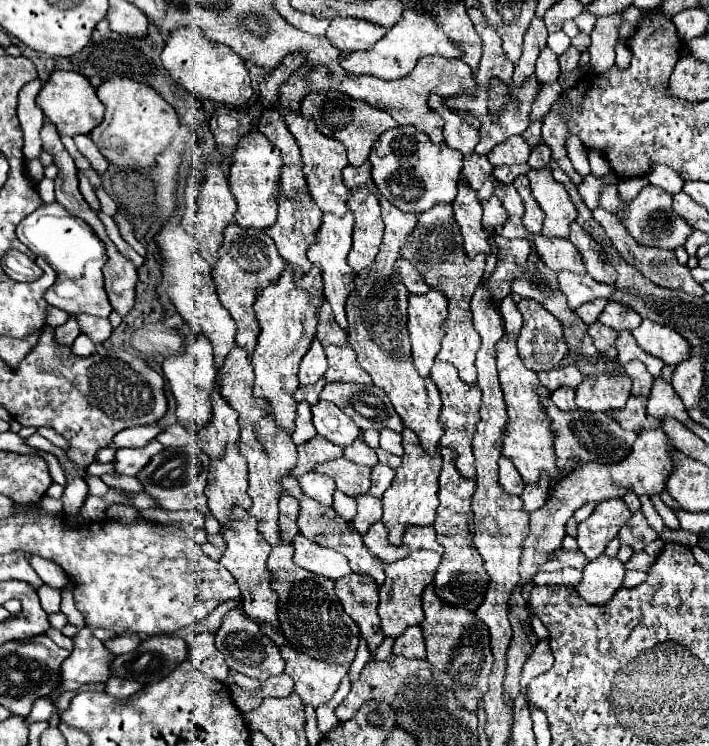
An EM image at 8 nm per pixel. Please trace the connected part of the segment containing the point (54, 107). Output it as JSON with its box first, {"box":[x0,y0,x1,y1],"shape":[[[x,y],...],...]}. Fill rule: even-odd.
{"box":[39,71,105,137],"shape":[[[53,71],[39,93],[39,107],[43,109],[45,117],[57,127],[57,133],[69,137],[91,133],[103,121],[105,113],[105,107],[97,99],[91,83],[75,71]]]}

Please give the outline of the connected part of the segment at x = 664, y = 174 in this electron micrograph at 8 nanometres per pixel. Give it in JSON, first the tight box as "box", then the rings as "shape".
{"box":[649,165,683,195],"shape":[[[665,165],[653,167],[653,171],[649,173],[649,183],[669,191],[671,195],[675,195],[683,189],[683,179],[671,167],[665,167]]]}

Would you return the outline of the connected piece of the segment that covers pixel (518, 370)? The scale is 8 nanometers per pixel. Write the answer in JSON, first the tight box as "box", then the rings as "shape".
{"box":[497,333,561,487],"shape":[[[507,333],[497,343],[497,371],[501,389],[507,403],[507,433],[503,439],[503,455],[507,455],[517,471],[521,473],[525,483],[535,483],[541,475],[541,471],[549,471],[551,475],[551,487],[559,481],[561,473],[555,467],[555,449],[553,449],[553,435],[551,435],[551,421],[547,419],[547,413],[543,411],[541,403],[549,397],[549,391],[539,383],[539,377],[535,371],[527,369],[517,353],[517,335]]]}

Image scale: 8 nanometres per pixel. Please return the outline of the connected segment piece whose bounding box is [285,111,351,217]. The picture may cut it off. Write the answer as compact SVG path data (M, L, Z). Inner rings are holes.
M295 111L285 113L285 123L301 147L303 171L305 171L305 179L309 185L311 199L317 203L317 207L323 213L333 213L337 217L343 217L347 213L347 199L351 195L349 187L343 183L343 175L341 175L341 171L349 165L343 143L339 143L335 139L327 139L323 133L317 131L315 123L311 123L309 119L303 119Z

